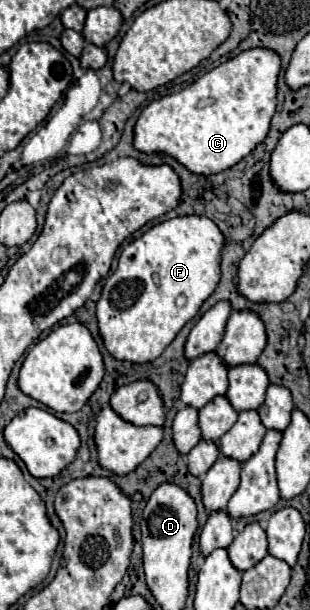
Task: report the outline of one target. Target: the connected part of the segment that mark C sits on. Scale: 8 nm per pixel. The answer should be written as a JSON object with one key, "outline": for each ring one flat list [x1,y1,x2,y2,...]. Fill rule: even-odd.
{"outline":[[253,48,237,54,235,58,219,64,217,68,201,76,185,90,151,102,139,114,137,124,133,128,133,148,145,154,171,156,197,176,213,176,235,166,241,158,253,152,255,146,261,144,269,132,269,122,277,106,275,94,277,94,279,70,281,70,281,60,277,58,277,54,273,54,273,50]]}

